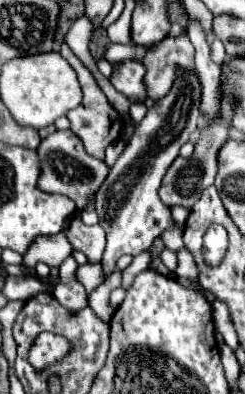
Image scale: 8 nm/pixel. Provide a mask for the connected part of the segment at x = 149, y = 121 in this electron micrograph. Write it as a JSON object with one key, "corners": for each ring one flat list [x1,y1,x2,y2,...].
{"corners":[[179,71,177,79,167,93,149,107,147,115,135,129,135,139,125,147,123,155,111,167,107,181,95,195,95,209,99,225,107,233,107,247,103,253,105,279,117,269,117,259,129,251,147,251,151,243,171,225,171,211,159,199,159,187,165,171,179,155,183,143,189,141,197,129,201,105,201,85,195,71]]}

